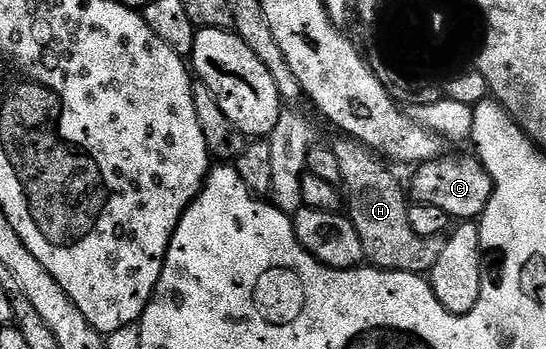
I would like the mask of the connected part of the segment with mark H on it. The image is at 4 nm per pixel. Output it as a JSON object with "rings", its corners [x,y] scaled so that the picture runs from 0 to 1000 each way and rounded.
{"rings":[[[625,401],[612,415],[612,461],[626,504],[630,599],[659,679],[665,739],[696,771],[756,774],[777,691],[762,673],[762,662],[755,662],[755,650],[747,650],[747,564],[738,533],[736,542],[729,533],[727,513],[714,499],[716,476],[685,430],[670,424],[661,404]]]}

